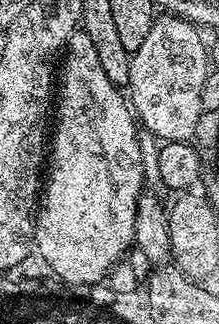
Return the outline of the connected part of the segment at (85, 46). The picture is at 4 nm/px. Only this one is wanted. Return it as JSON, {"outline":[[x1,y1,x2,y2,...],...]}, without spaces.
{"outline":[[80,27,74,29,59,65,55,128,51,133,43,196,35,213,35,230,40,234,41,252,62,277,71,281,91,281,99,277,114,258,128,254,134,244,136,207,143,194,141,184,147,181,141,165,138,132,139,125,126,94,107,79,107,71,103,71,99,64,99,55,87,31]]}

